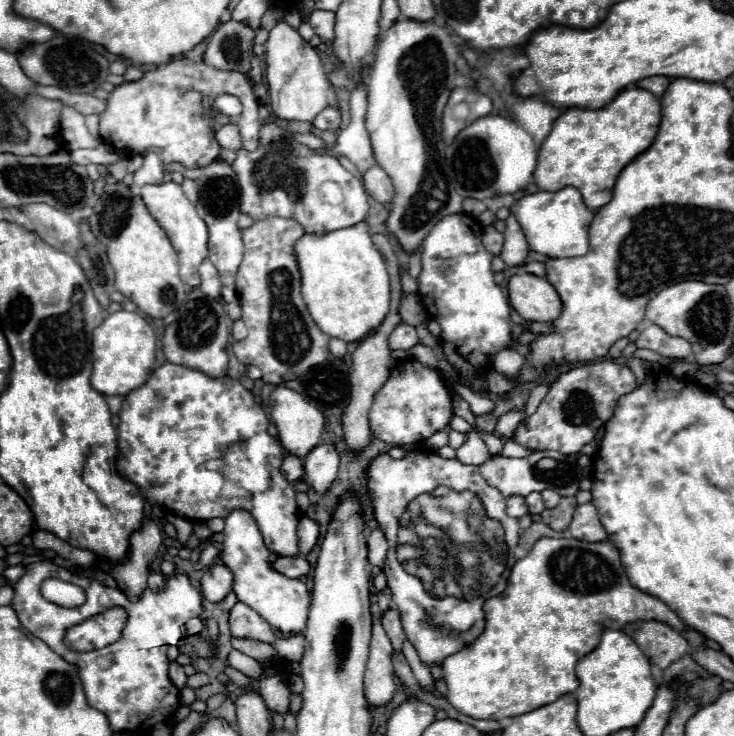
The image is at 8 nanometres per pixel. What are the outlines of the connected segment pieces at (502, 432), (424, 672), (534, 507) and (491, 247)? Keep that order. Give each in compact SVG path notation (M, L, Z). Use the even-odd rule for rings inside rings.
M510 410L510 412L506 412L506 414L498 420L496 434L498 434L498 436L508 436L508 438L512 438L512 434L514 434L514 430L516 430L516 426L518 426L518 420L524 420L524 418L526 418L526 416L524 416L522 410Z
M408 640L404 642L402 652L404 652L404 656L406 656L406 660L408 660L408 664L410 664L410 668L412 668L414 676L416 676L416 680L418 680L418 684L420 684L422 688L426 688L426 690L432 690L432 688L434 688L432 674L430 674L428 666L426 666L426 664L424 664L424 662L418 658L418 654L416 654L414 646L412 646Z
M532 492L526 496L526 504L530 508L530 514L542 514L544 512L544 502L542 502L542 496L540 492Z
M486 226L484 234L482 234L482 244L486 246L486 250L490 254L500 254L502 252L502 244L504 244L504 236L494 226Z

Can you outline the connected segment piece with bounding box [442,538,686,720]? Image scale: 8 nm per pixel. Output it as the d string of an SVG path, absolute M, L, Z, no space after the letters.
M540 538L526 558L518 560L500 596L484 602L484 632L460 652L444 658L442 678L448 686L448 702L466 716L484 720L502 720L504 716L520 716L544 704L558 700L578 688L574 668L580 658L592 652L606 628L622 630L628 622L660 620L682 632L682 620L656 596L634 588L622 570L618 550L612 542L582 542L574 538Z

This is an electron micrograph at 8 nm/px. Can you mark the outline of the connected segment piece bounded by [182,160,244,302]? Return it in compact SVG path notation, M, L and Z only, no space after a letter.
M214 160L212 164L204 168L192 168L182 172L186 178L192 178L200 186L200 196L196 200L198 214L208 226L210 240L210 262L218 268L220 278L222 278L222 300L224 302L236 302L236 290L234 290L234 278L236 270L242 262L242 236L238 228L238 216L240 216L240 188L238 188L238 178L232 170L232 166L224 160Z

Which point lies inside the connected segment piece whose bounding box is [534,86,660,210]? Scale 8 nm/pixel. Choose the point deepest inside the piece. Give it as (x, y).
(587, 149)

